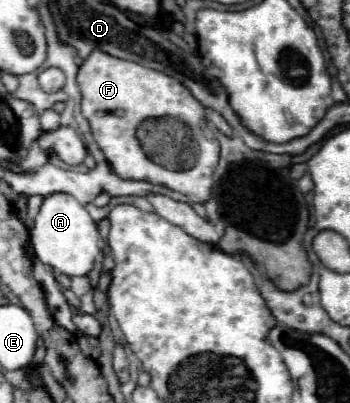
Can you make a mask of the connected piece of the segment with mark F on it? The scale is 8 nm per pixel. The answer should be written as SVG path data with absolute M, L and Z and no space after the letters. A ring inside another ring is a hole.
M94 49L78 71L78 87L82 93L82 115L88 119L94 141L98 143L112 171L120 179L138 179L154 185L164 185L168 189L186 195L192 203L206 203L210 199L212 173L218 163L220 145L214 139L212 129L206 125L204 119L206 107L200 105L192 97L192 93L184 89L184 85L172 81L172 77L164 73L146 69L132 61L112 57L102 49ZM162 115L170 115L184 121L196 135L196 141L200 145L200 159L198 165L194 165L190 171L168 171L152 163L140 149L136 139L136 127L148 117L162 117Z

